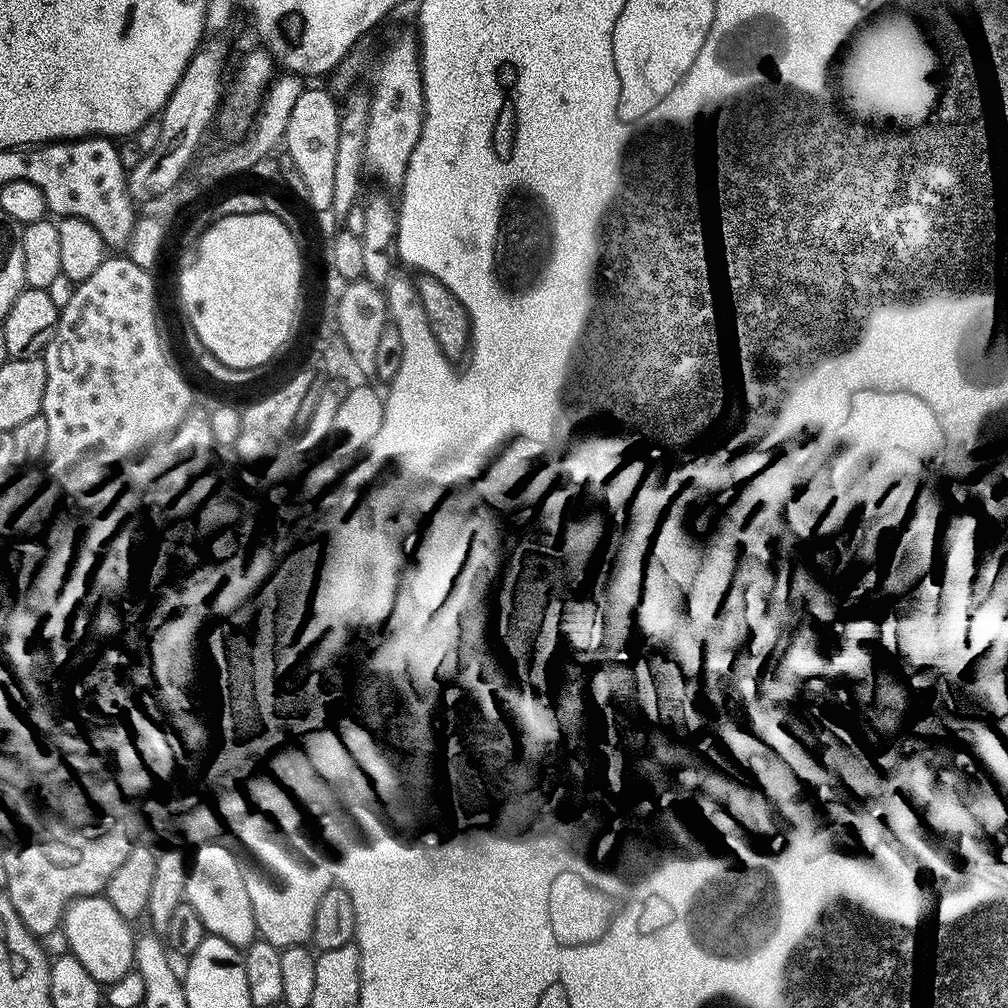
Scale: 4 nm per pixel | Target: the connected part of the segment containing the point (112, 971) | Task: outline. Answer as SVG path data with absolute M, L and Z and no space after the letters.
M107 895L83 896L68 906L62 917L62 929L68 943L68 952L102 986L118 982L118 978L133 971L136 963L136 936L133 925L109 902Z

